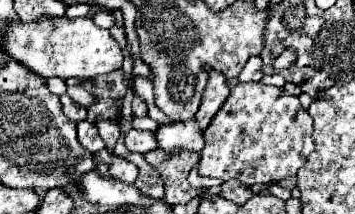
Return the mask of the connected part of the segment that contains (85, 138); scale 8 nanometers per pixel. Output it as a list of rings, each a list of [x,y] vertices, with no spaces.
[[[88,120],[78,122],[78,142],[90,152],[98,152],[104,148],[102,138],[98,138],[98,128]]]

